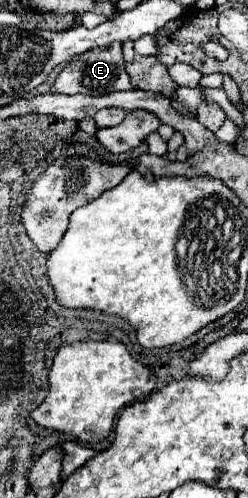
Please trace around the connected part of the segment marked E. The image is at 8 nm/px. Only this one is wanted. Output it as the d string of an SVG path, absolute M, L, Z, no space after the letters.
M113 43L109 47L95 47L89 49L81 55L77 55L73 61L69 61L59 75L55 77L53 85L51 85L51 93L65 93L65 95L73 95L73 93L83 93L83 95L107 95L113 91L127 91L133 89L129 75L125 73L125 61L121 55L121 43Z

